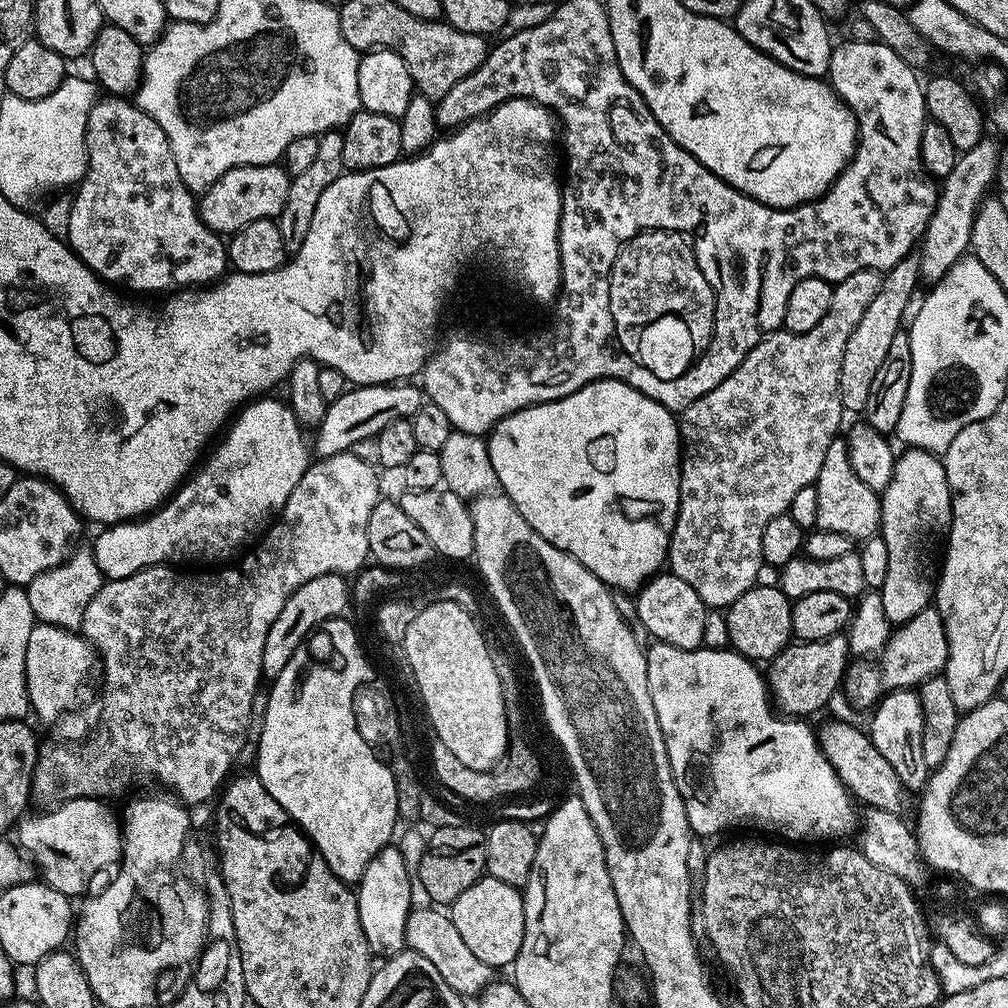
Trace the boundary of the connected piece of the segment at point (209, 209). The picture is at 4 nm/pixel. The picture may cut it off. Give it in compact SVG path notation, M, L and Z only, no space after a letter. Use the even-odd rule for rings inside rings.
M279 163L263 164L263 166L238 166L234 170L226 170L218 182L214 182L199 197L200 217L210 230L221 234L231 234L242 230L242 226L250 226L250 222L259 220L276 220L282 206L286 206L286 194L290 194L290 177Z

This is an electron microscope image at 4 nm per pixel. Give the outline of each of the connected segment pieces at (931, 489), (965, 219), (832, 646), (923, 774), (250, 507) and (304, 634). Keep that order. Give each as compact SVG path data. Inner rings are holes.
M905 447L897 455L896 465L894 466L894 474L890 478L890 486L886 486L886 490L880 496L880 530L879 535L883 536L886 542L886 555L890 557L890 562L886 565L886 582L878 590L882 594L882 608L886 610L886 618L893 626L905 624L908 620L913 620L923 608L929 607L934 600L934 568L932 572L932 555L936 552L935 536L947 533L952 523L952 491L948 485L946 478L946 470L944 469L944 461L937 453L927 452L921 448Z
M985 138L974 150L959 153L950 174L942 180L936 197L936 209L924 231L924 239L918 245L920 253L920 278L932 286L944 279L946 273L963 258L970 248L970 230L974 226L976 212L993 187L1001 145Z
M847 635L789 643L766 668L766 683L773 705L789 718L812 718L808 716L815 712L823 713L830 698L834 698L834 694L841 691L849 663Z
M898 688L894 692L885 692L875 707L871 709L870 715L872 715L870 735L874 746L878 746L882 758L890 762L890 766L894 768L894 774L900 776L904 789L909 793L919 793L927 784L930 775L930 770L926 766L926 758L922 758L924 711L919 691Z
M257 398L245 404L236 413L231 423L227 425L226 431L219 437L215 447L203 457L199 467L189 475L188 479L160 507L154 509L153 512L149 512L148 515L140 517L139 520L123 520L120 524L110 524L100 530L100 533L96 536L96 541L91 541L90 547L94 554L94 562L98 562L98 570L104 575L105 581L130 578L130 574L138 574L143 568L155 568L157 566L224 566L233 558L239 557L249 546L255 545L260 537L272 527L276 517L286 506L286 498L290 498L290 494L294 494L294 486L298 486L298 482L302 482L302 474L306 474L310 457L308 457L308 444L304 441L305 429L296 421L296 415L291 408L288 407L283 399L268 399L272 398Z
M331 572L318 578L310 578L282 606L282 614L274 618L274 626L270 626L270 634L266 634L266 646L262 646L262 673L265 677L275 678L286 670L286 662L327 620L334 620L345 615L350 605L350 584L341 573Z

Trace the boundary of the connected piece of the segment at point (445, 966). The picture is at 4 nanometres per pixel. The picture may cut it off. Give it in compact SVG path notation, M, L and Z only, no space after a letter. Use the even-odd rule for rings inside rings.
M436 906L428 908L413 907L406 918L404 943L411 951L422 954L422 958L430 958L446 981L446 986L454 990L462 998L479 997L486 985L494 979L494 969L486 962L478 959L473 952L462 942L462 934L454 926L451 915Z

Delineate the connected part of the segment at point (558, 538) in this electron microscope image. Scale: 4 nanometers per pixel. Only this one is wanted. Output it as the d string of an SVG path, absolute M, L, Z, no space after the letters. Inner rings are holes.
M595 380L586 386L582 386L574 394L563 396L557 400L551 400L545 404L535 404L529 408L518 410L506 418L502 418L487 433L486 441L490 460L493 462L497 482L503 495L514 502L518 514L530 522L530 526L546 542L558 546L566 554L570 554L586 570L590 570L609 589L621 588L629 594L635 593L645 582L652 579L665 567L668 559L668 547L672 541L672 531L676 525L676 515L680 509L680 457L682 445L680 443L680 430L678 420L669 409L664 408L656 400L651 400L646 394L642 394L634 386L624 383L622 380Z

